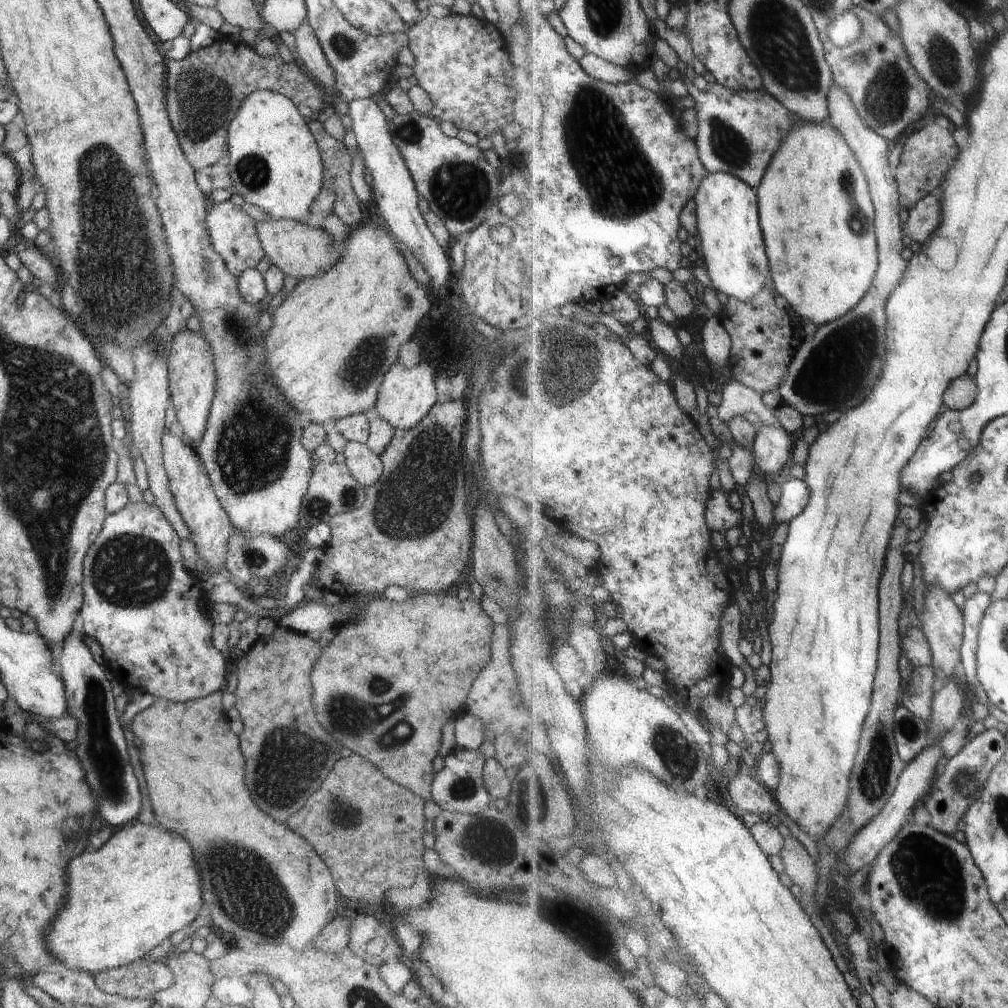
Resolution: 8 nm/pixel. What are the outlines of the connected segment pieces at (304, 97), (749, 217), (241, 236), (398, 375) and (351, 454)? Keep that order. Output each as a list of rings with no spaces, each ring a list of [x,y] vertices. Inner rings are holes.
[[[221,36],[210,46],[190,53],[182,60],[177,61],[168,58],[166,62],[168,76],[165,82],[165,103],[167,104],[168,118],[178,137],[181,149],[186,155],[186,160],[195,171],[215,165],[220,158],[228,154],[228,126],[230,126],[232,118],[236,116],[242,101],[251,92],[266,89],[283,94],[294,103],[298,112],[307,120],[314,119],[317,112],[325,110],[329,106],[334,108],[336,115],[342,117],[335,106],[328,100],[326,90],[313,78],[302,74],[302,70],[295,62],[286,64],[278,54],[270,57],[261,56],[256,53],[252,46],[241,39],[236,40],[228,36]]]
[[[709,172],[695,197],[699,235],[703,239],[706,265],[715,289],[724,297],[752,302],[772,284],[772,264],[766,254],[760,224],[758,192],[744,180],[726,172]]]
[[[232,201],[213,204],[207,210],[207,227],[214,250],[226,263],[226,268],[232,276],[238,278],[246,269],[256,269],[256,265],[266,256],[258,242],[255,227],[256,221],[245,211],[238,208]]]
[[[396,362],[384,375],[375,407],[379,417],[387,420],[390,426],[406,430],[414,428],[437,402],[435,372],[430,364],[421,362],[408,368]]]
[[[347,441],[343,448],[345,465],[351,475],[363,486],[375,485],[382,476],[383,464],[380,457],[374,454],[367,445],[356,441]]]

